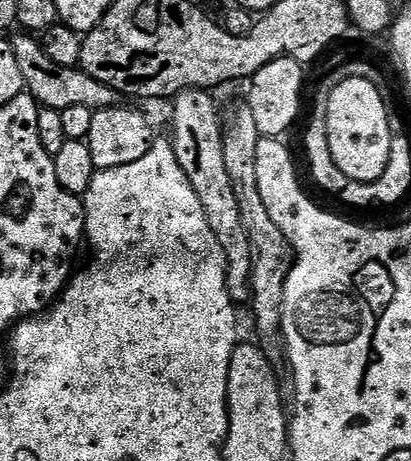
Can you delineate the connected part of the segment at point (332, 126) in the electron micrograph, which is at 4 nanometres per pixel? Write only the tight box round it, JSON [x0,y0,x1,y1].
[324,76,392,182]

